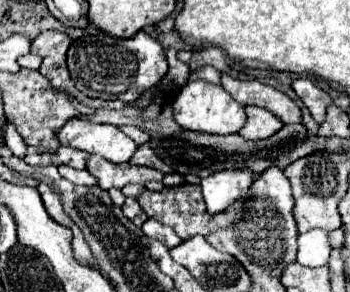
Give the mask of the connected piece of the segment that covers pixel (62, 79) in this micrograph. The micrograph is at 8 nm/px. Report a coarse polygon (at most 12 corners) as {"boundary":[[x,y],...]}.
{"boundary":[[45,30],[31,42],[43,58],[39,72],[51,86],[67,90],[81,104],[105,100],[81,94],[67,72],[71,38]]}

